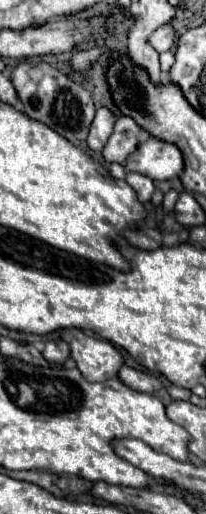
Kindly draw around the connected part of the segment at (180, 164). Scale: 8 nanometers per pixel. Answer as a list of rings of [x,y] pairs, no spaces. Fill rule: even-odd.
[[[148,137],[138,145],[136,153],[128,157],[128,165],[124,169],[142,173],[154,181],[164,181],[178,177],[184,171],[184,159],[174,143]]]

